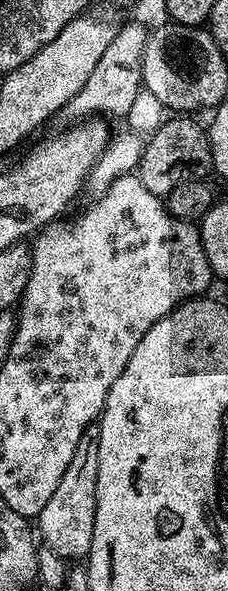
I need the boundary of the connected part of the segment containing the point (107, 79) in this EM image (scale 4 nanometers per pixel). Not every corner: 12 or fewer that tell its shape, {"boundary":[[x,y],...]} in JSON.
{"boundary":[[119,27],[61,119],[126,117],[147,29]]}

